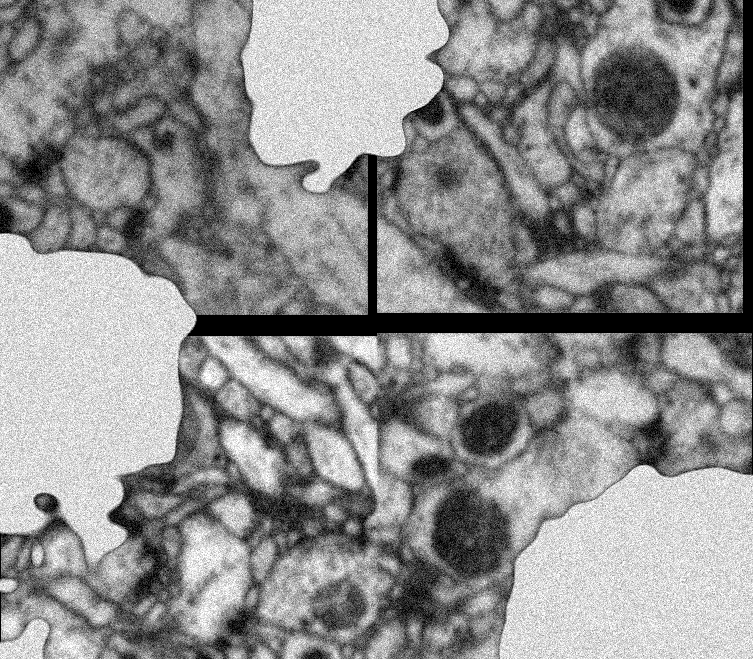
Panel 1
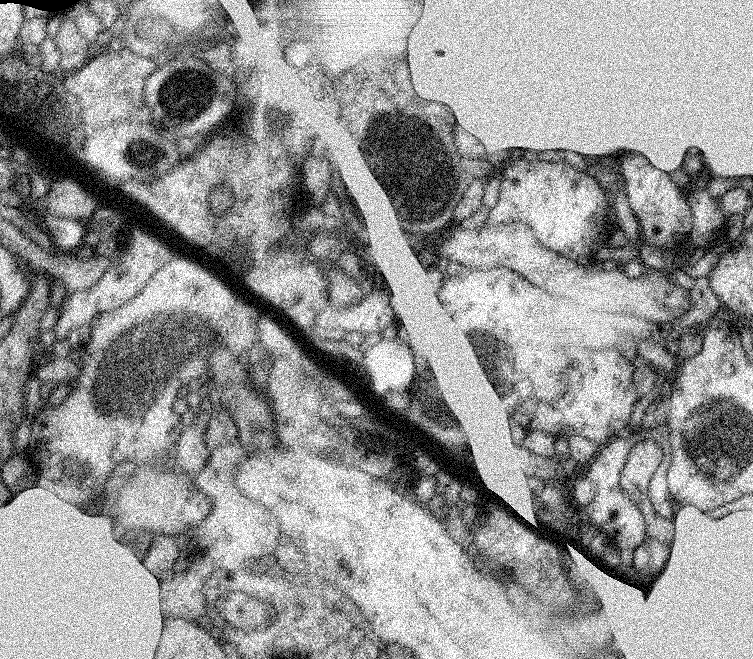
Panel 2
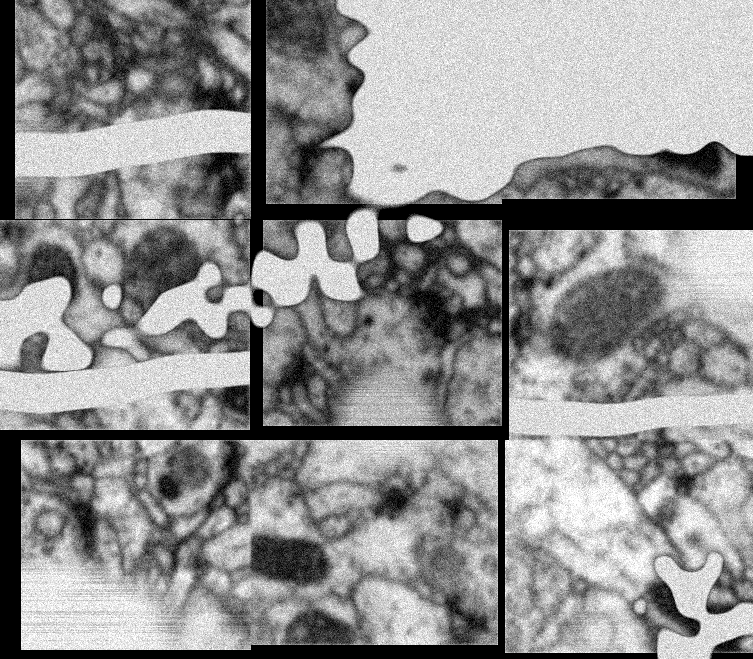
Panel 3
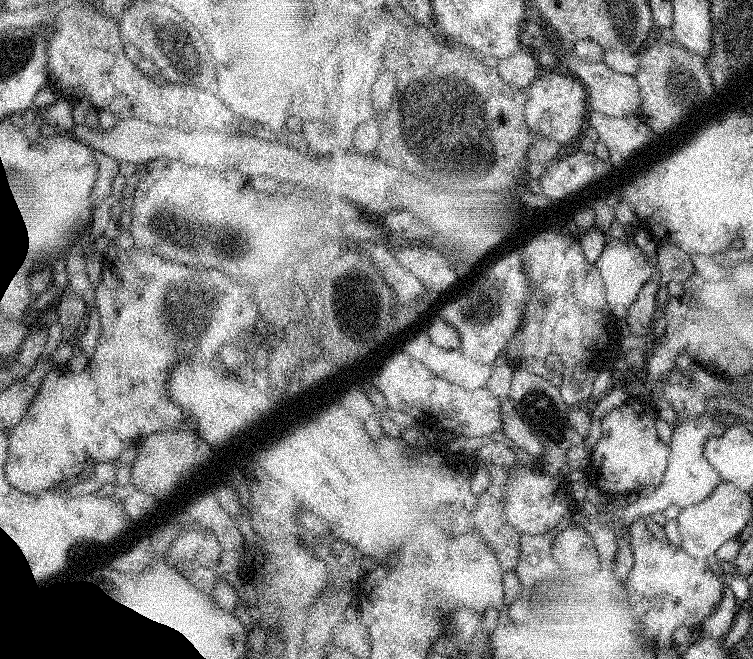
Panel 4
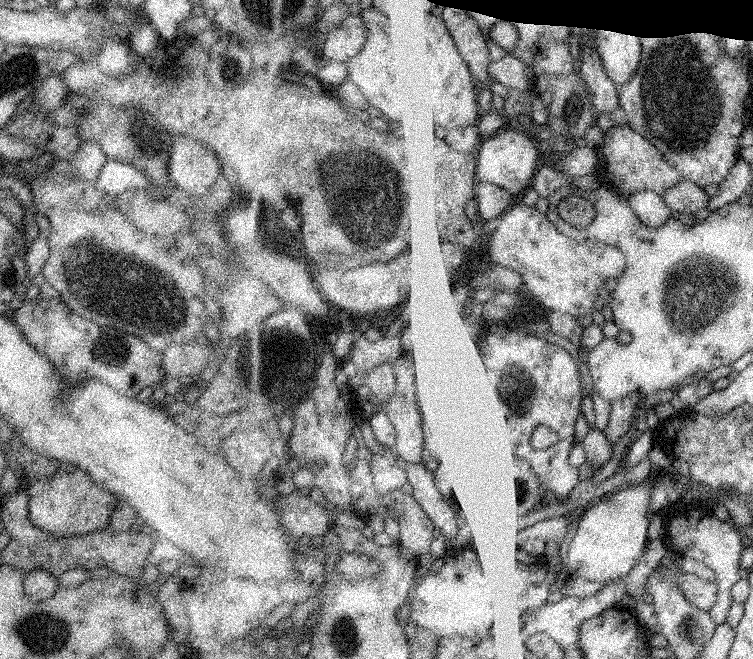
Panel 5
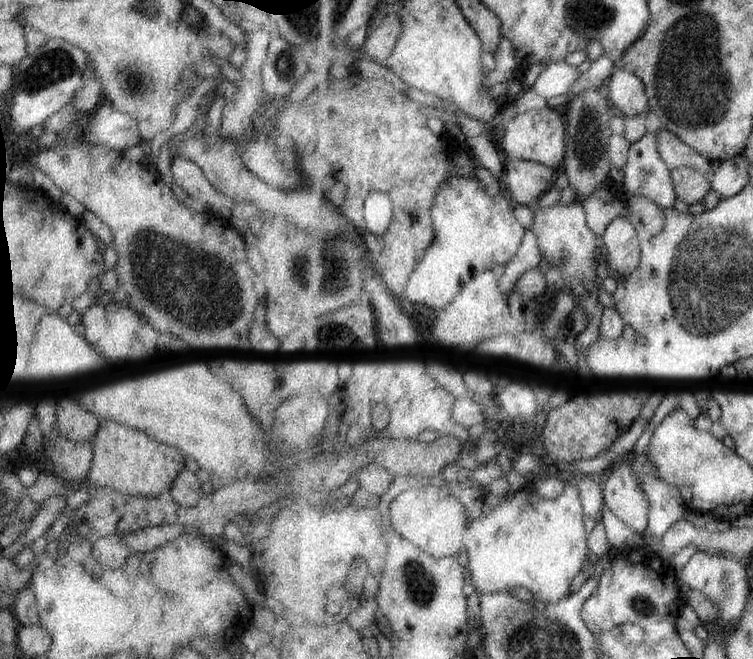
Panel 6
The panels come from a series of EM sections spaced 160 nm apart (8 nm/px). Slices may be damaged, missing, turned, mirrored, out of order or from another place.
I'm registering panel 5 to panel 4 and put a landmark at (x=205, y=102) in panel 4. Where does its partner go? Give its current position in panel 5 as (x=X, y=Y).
(x=133, y=165)

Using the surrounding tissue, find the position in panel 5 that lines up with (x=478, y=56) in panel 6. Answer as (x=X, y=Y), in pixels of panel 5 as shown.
(x=458, y=72)

